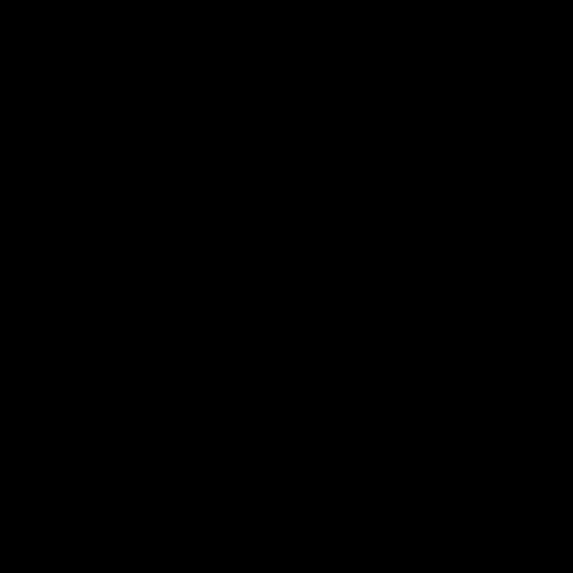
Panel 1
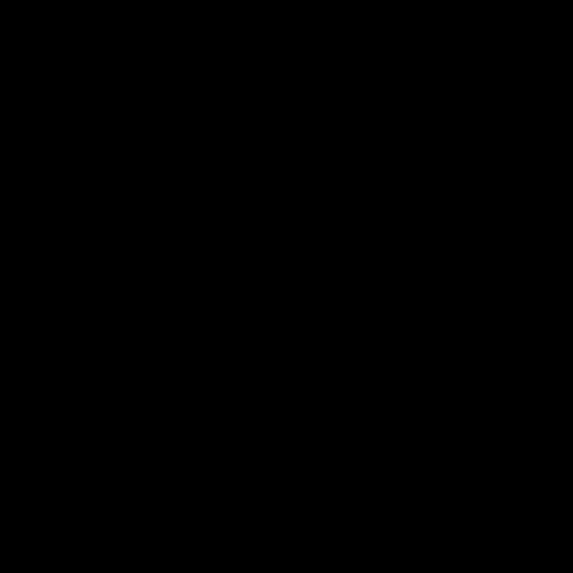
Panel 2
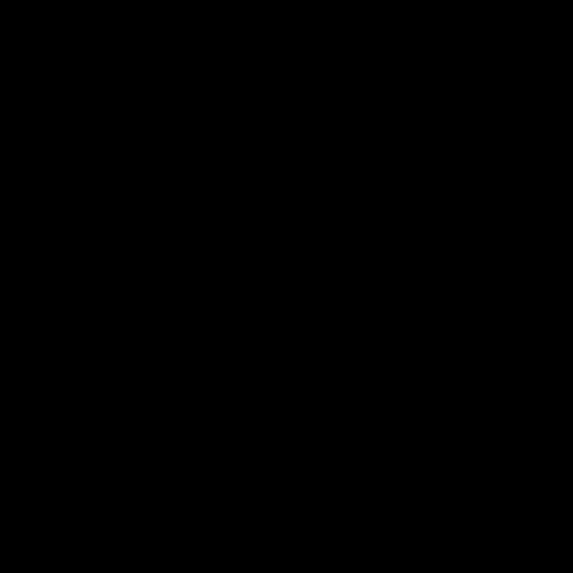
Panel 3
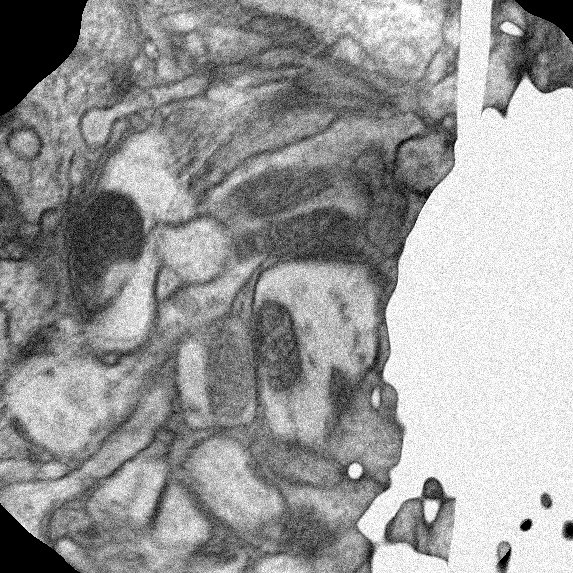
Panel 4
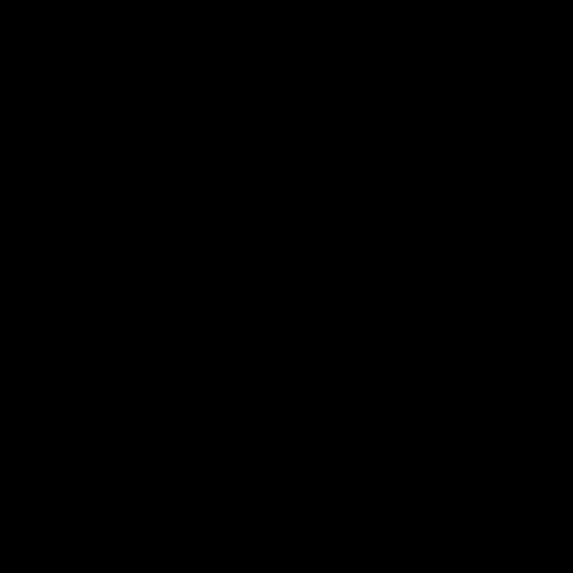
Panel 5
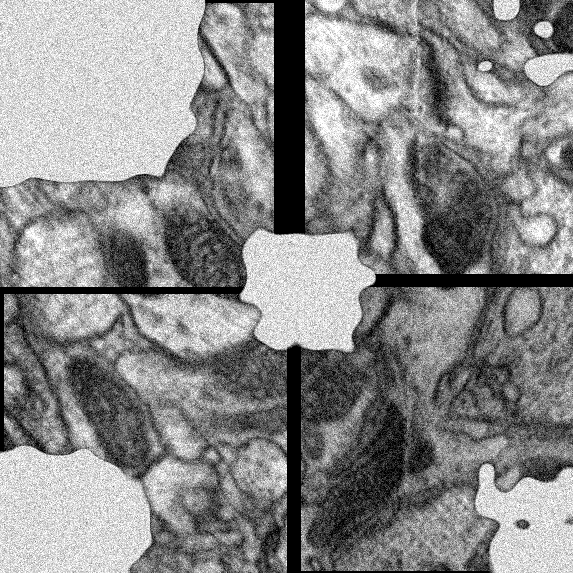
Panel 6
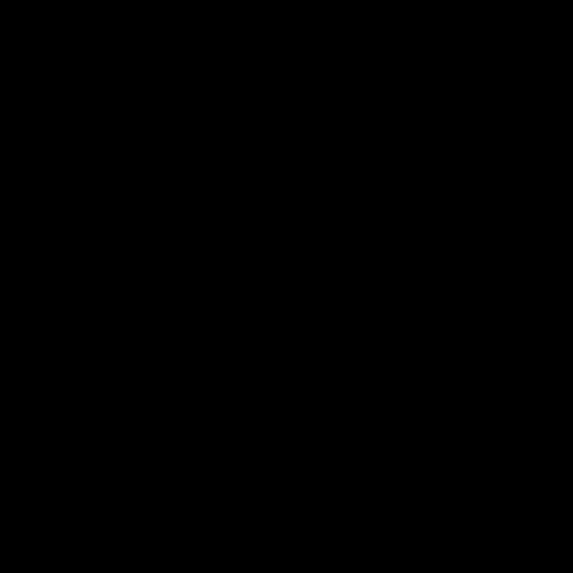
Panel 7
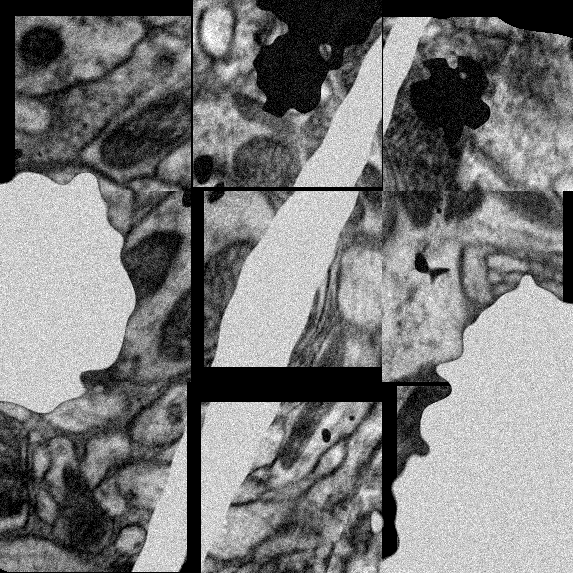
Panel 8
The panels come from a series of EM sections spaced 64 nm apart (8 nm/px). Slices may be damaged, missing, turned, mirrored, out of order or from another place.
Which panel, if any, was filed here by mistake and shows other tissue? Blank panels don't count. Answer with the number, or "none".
none

